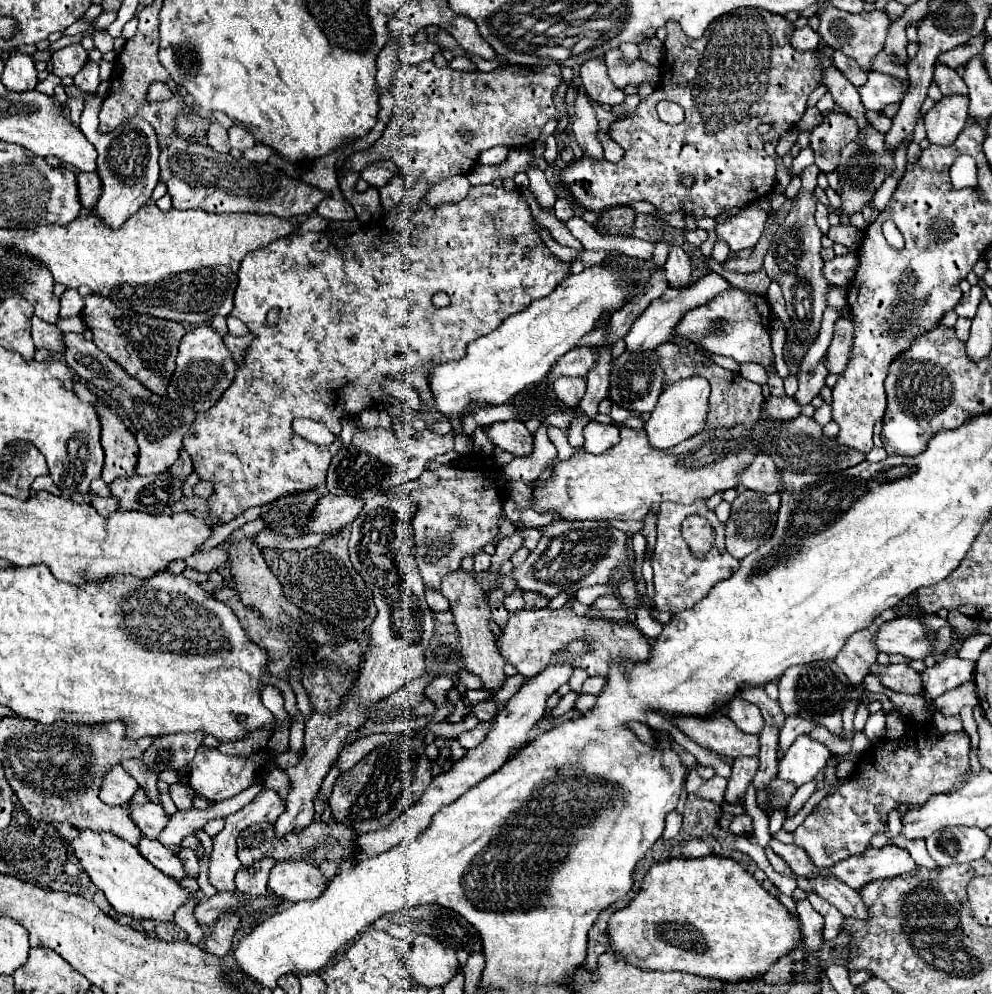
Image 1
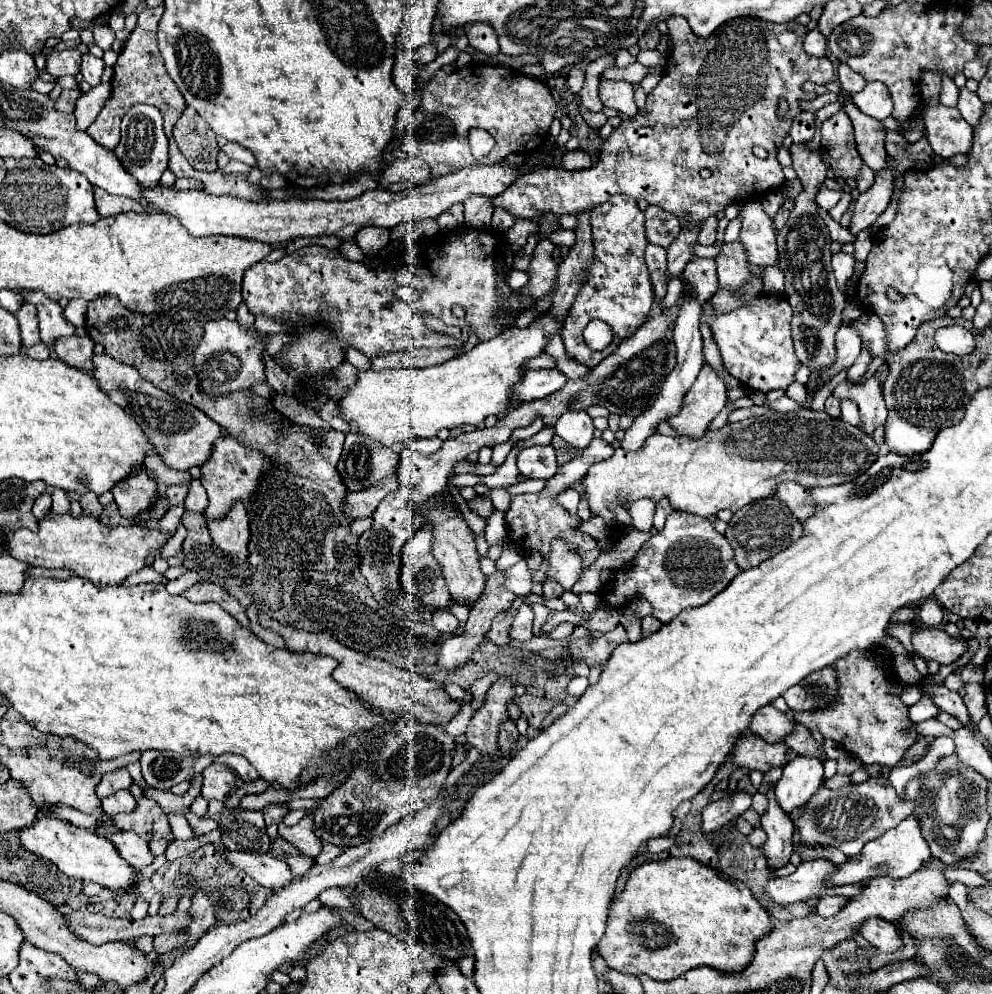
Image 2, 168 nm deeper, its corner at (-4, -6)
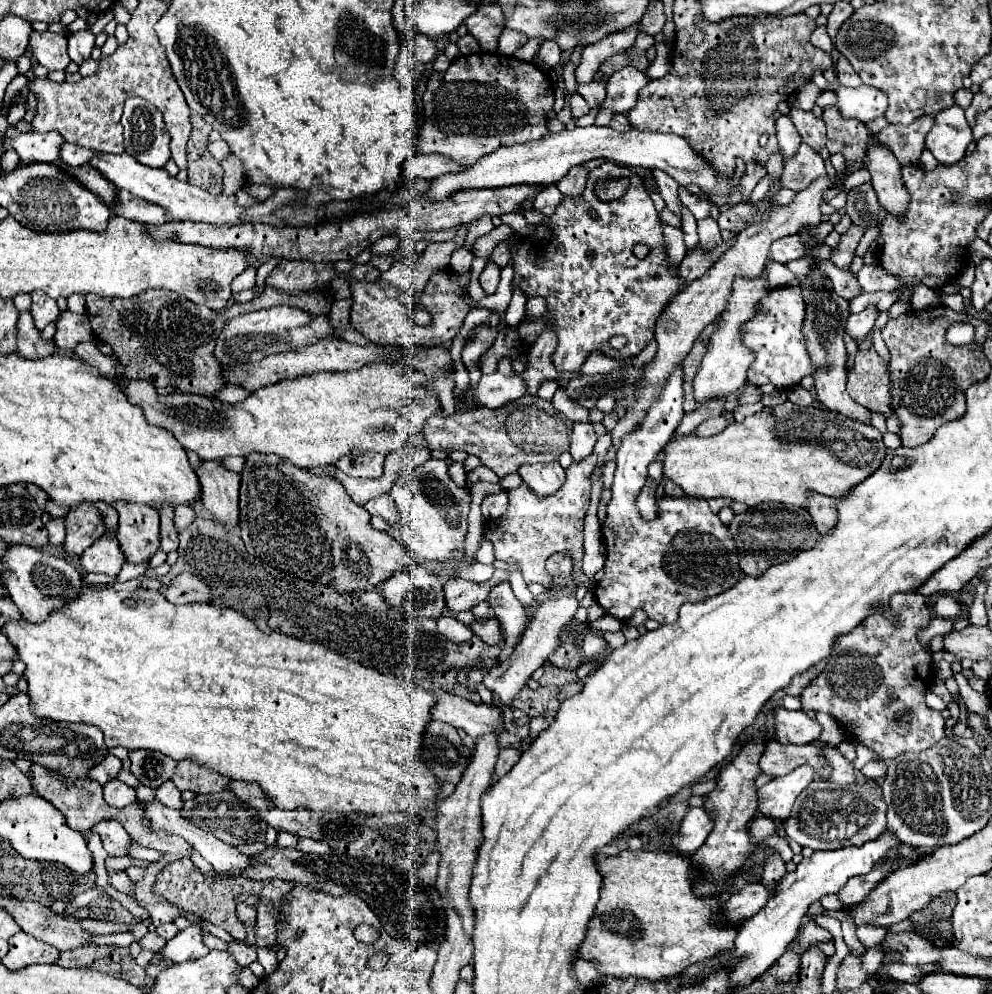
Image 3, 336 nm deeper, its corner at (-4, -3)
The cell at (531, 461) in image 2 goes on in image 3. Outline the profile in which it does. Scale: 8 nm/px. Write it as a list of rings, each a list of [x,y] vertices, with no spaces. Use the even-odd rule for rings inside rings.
[[[558,460],[550,464],[522,464],[518,474],[538,496],[550,496],[564,484],[564,468]]]

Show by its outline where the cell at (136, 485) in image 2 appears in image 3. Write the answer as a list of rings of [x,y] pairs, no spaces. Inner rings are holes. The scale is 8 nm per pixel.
[[[118,500],[114,508],[120,514],[118,542],[126,552],[128,562],[142,562],[152,558],[160,548],[160,512],[154,506],[132,504]]]

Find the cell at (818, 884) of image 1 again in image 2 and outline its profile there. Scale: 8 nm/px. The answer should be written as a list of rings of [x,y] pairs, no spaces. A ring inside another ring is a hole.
[[[868,919],[868,923],[864,923],[860,933],[864,935],[864,939],[868,943],[872,943],[874,947],[878,947],[884,953],[894,953],[904,947],[898,927],[894,923],[886,923],[882,919]]]

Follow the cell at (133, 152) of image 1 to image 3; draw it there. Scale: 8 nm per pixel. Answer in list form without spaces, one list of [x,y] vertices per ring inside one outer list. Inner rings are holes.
[[[128,98],[122,114],[124,150],[140,164],[162,168],[170,160],[170,136],[162,114],[144,98]]]

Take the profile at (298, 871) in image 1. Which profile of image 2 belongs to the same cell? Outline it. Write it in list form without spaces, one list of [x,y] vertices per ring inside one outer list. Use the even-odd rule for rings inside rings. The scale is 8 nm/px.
[[[224,849],[222,857],[228,865],[242,869],[248,877],[252,877],[256,883],[268,889],[282,889],[292,881],[290,867],[276,857],[258,855],[258,853],[244,853],[244,851],[230,851]]]

